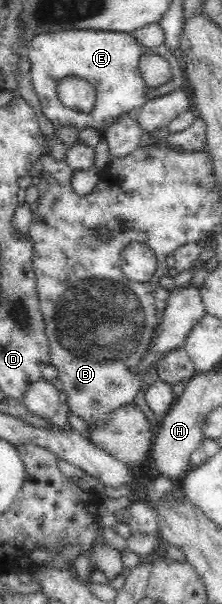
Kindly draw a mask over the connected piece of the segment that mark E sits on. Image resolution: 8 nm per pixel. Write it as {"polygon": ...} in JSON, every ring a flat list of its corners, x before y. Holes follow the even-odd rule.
{"polygon":[[77,29,69,31,49,31,34,36,29,43,30,71,32,87,38,95,43,115,51,121,55,131,57,127,94,127,103,133,113,121,127,113,135,113,145,102,167,93,177,91,186,85,184,68,178,55,172,53,165,44,147,47,139,44,131,32,104,32,103,30],[149,53,161,55,171,70,167,83,157,87,146,85,138,63,141,55],[65,77,79,77,88,81,96,91,96,102,89,113,81,113,65,107,57,93,57,83]]}

